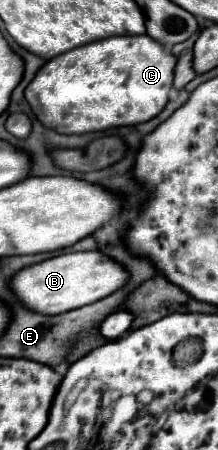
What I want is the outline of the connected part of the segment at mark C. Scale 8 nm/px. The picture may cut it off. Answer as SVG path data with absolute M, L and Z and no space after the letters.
M112 36L68 50L46 62L26 88L36 118L58 134L88 134L136 126L156 118L174 80L176 58L150 36Z

